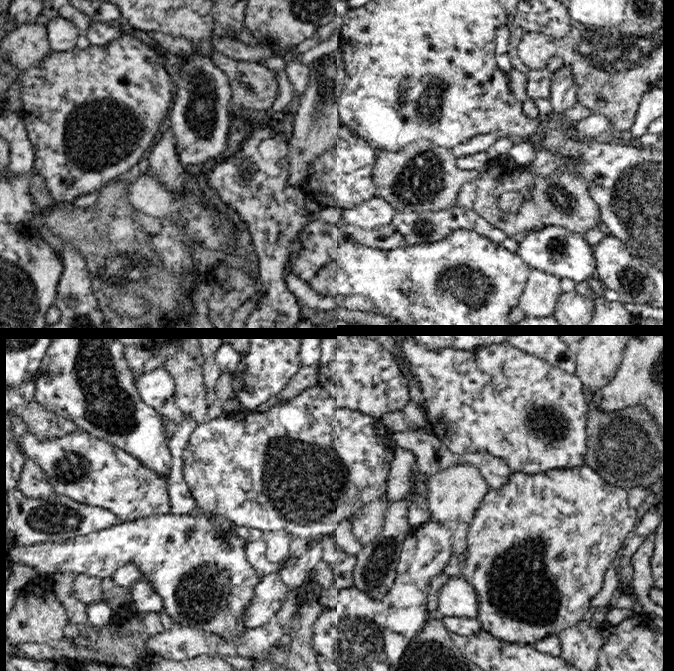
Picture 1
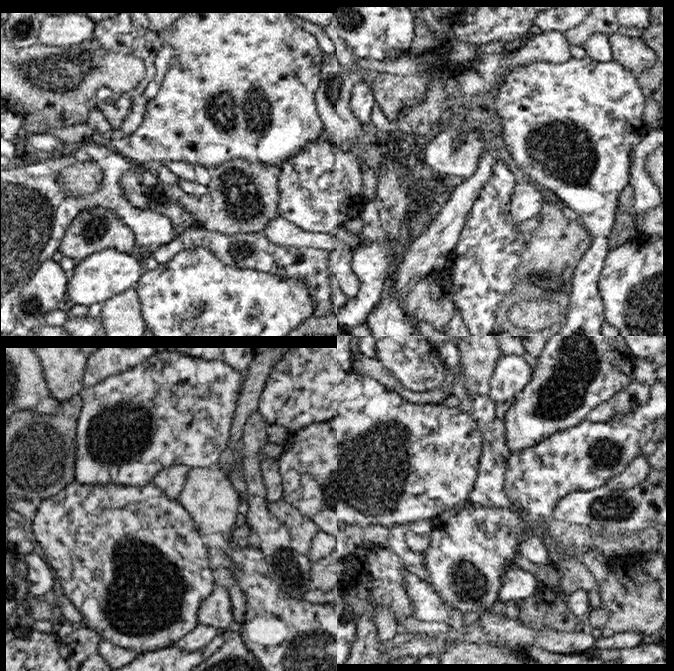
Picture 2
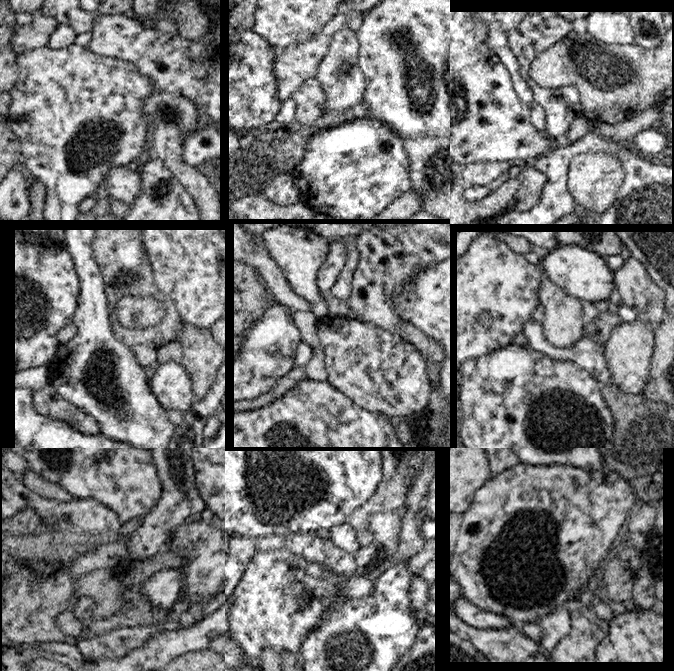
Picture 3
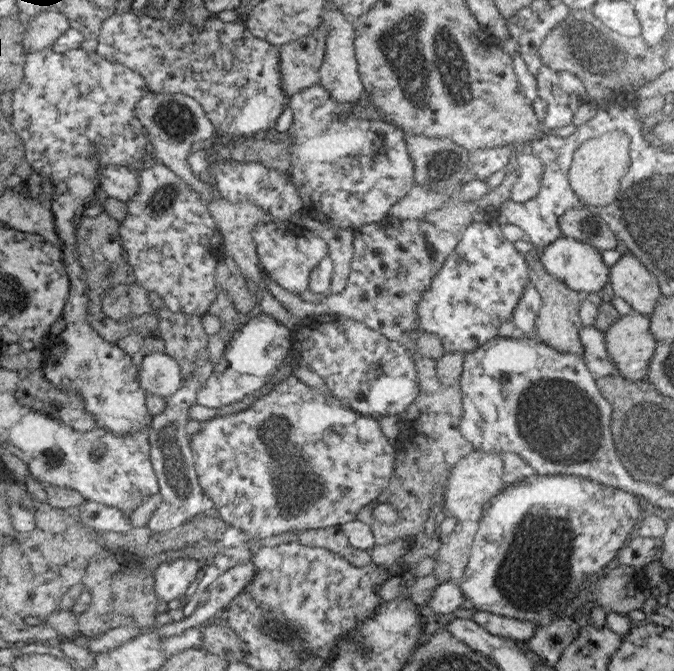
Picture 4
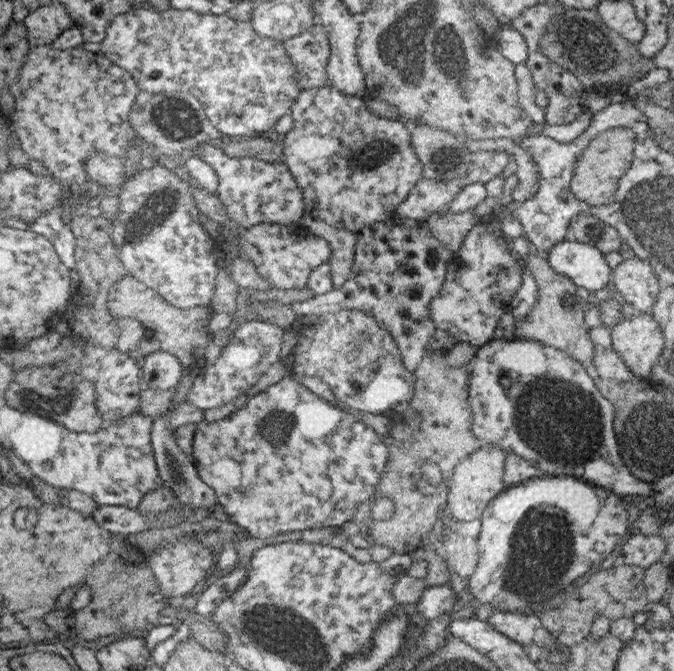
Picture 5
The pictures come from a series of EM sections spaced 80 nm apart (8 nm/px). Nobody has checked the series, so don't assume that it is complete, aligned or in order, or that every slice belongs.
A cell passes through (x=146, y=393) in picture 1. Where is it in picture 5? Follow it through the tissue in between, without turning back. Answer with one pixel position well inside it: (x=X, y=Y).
(x=161, y=370)

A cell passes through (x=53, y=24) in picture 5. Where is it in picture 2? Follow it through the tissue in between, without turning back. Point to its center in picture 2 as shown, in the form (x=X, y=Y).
(x=631, y=53)

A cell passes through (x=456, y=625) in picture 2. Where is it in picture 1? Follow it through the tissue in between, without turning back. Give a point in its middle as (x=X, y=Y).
(x=272, y=591)

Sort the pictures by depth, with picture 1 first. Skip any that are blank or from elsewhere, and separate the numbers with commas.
1, 2, 3, 4, 5

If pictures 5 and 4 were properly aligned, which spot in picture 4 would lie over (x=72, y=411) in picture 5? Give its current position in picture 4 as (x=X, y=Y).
(x=72, y=411)

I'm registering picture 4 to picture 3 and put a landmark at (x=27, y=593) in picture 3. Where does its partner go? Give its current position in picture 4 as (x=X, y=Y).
(x=25, y=593)

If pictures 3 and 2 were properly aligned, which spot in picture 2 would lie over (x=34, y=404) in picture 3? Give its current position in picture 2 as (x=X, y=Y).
(x=645, y=391)

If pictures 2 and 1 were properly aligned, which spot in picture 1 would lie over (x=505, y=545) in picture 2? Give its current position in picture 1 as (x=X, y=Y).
(x=166, y=555)

